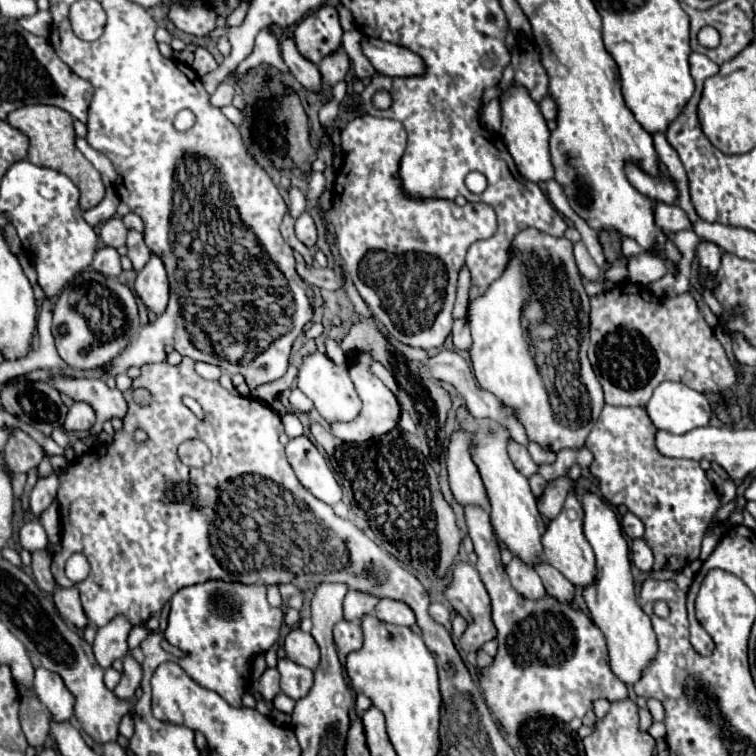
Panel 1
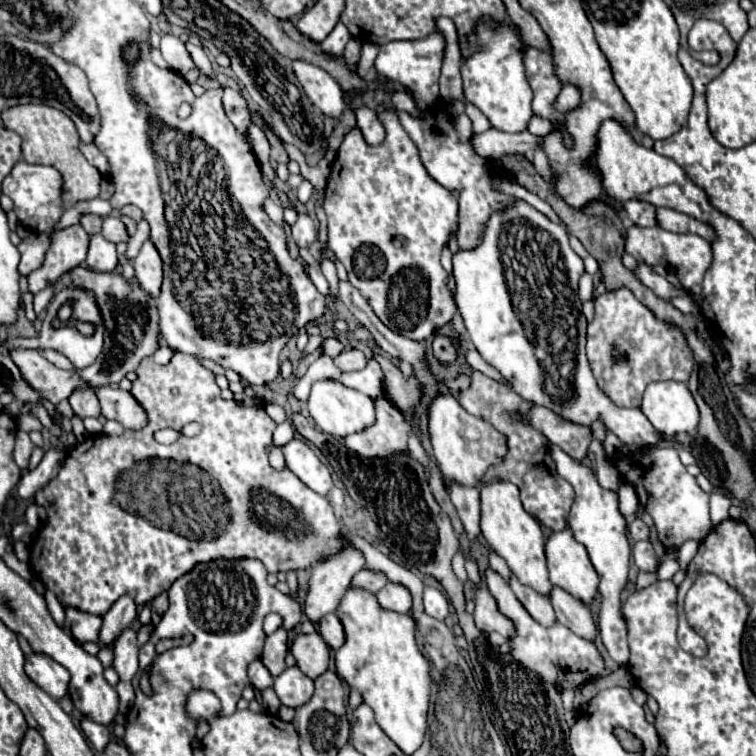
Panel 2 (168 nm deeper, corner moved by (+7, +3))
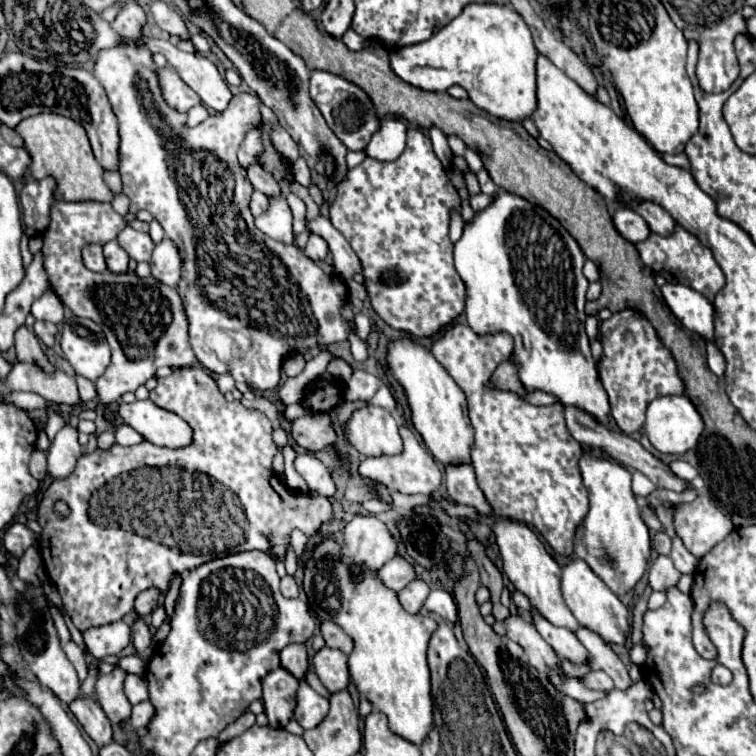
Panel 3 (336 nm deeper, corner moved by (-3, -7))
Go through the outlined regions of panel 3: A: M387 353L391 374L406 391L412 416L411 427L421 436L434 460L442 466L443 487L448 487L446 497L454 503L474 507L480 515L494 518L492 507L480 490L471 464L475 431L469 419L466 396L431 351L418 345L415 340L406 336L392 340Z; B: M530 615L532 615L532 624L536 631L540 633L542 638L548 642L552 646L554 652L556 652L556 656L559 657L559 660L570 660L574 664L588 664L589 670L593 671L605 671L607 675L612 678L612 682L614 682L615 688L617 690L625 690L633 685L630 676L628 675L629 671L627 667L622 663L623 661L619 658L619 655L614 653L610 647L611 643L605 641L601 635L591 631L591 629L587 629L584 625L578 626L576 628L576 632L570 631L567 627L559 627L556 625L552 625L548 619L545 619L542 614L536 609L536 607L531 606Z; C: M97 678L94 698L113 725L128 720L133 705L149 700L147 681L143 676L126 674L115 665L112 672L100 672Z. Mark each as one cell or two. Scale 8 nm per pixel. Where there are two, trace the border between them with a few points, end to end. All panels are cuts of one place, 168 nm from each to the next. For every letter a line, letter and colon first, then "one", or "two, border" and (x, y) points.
A: two, border (470, 464), (452, 464), (442, 467)
B: two, border (575, 632), (577, 640), (590, 656), (588, 664)
C: two, border (127, 674), (122, 682), (122, 690), (132, 706)

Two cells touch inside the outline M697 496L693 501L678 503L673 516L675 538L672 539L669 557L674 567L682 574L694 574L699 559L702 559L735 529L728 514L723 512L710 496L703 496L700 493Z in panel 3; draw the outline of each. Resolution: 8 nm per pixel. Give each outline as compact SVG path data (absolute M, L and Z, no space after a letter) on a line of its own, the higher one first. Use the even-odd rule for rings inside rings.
M700 493L697 496L693 501L678 503L675 506L673 526L675 536L678 536L686 549L699 560L723 541L735 529L735 525L728 514L723 512L710 496L703 496Z
M675 536L675 538L672 539L669 557L671 557L674 567L676 567L680 573L694 574L694 571L696 571L699 560L686 549L678 536Z

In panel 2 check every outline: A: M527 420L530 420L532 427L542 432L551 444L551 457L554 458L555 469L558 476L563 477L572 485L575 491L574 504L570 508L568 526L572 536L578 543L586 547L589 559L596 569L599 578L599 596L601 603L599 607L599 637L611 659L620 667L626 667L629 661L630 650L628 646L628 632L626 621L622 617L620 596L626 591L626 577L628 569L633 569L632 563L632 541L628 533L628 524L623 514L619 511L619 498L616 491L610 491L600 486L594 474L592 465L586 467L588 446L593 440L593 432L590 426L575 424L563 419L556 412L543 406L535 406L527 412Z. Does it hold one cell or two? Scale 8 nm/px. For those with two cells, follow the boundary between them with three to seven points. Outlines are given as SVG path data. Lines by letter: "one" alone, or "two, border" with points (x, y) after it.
A: two, border (551, 444), (555, 444), (576, 460), (583, 462)

